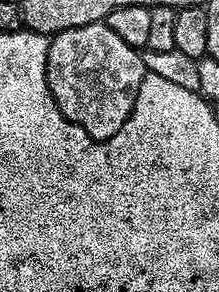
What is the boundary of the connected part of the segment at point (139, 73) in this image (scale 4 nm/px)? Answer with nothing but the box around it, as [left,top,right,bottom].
[47,22,149,141]

